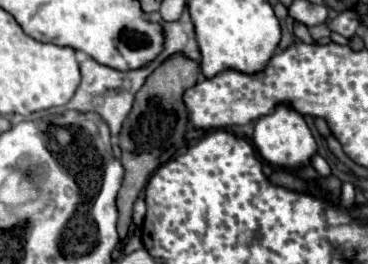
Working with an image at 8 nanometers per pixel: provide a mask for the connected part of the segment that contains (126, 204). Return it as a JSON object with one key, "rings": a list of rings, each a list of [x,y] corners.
{"rings":[[[177,54],[151,74],[135,96],[135,106],[127,116],[127,120],[123,122],[123,130],[119,134],[119,146],[123,150],[121,164],[125,168],[123,186],[117,194],[117,212],[119,212],[117,232],[121,240],[125,240],[129,232],[133,202],[149,182],[151,174],[161,164],[169,162],[177,154],[177,150],[185,146],[183,136],[187,130],[187,108],[183,104],[183,92],[191,88],[197,80],[199,80],[199,64]]]}

